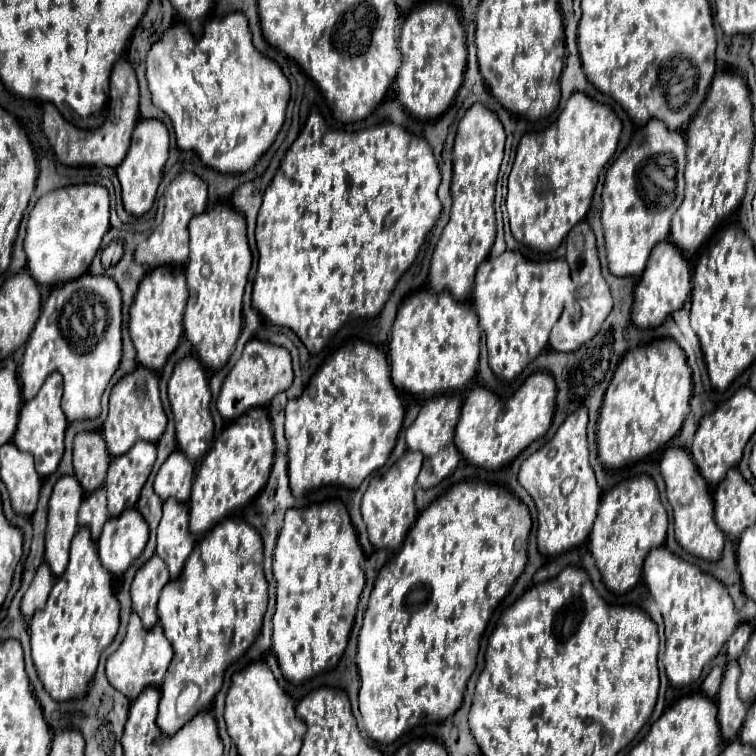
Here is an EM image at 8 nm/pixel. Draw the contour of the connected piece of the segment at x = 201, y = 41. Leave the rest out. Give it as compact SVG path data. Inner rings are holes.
M240 13L208 17L200 37L192 35L186 23L174 23L150 47L146 55L146 79L152 103L172 119L178 147L196 151L208 167L222 173L244 173L254 167L258 157L274 143L290 99L290 81L276 61L264 57L254 47L248 19Z

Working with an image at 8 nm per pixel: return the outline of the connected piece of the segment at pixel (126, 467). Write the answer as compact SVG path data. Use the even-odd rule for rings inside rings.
M136 443L130 451L126 451L126 455L110 461L104 487L108 491L108 511L112 517L118 517L124 509L136 505L140 489L146 483L154 461L154 443Z

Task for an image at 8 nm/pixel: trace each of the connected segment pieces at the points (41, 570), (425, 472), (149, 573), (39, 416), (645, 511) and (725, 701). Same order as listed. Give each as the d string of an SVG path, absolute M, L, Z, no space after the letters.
M42 561L42 565L38 567L32 583L30 583L30 589L26 591L24 599L22 599L22 615L26 619L30 619L34 615L36 609L42 609L48 595L50 595L50 589L54 585L54 577L52 577L52 571L50 567L46 565L46 561Z
M434 395L434 399L428 399L424 403L416 421L406 429L408 449L420 451L424 455L424 467L418 475L418 485L424 489L438 485L444 477L448 477L456 469L456 465L460 461L460 453L452 441L454 427L460 417L460 405L462 403L460 403L458 395Z
M152 555L134 575L132 581L132 609L140 615L144 627L154 627L158 623L156 603L162 587L168 583L168 569L158 555Z
M52 373L44 381L40 393L22 405L18 429L12 439L20 451L28 451L34 455L36 471L40 473L40 477L52 475L62 459L62 453L64 453L64 431L68 427L68 421L66 421L66 415L62 413L60 397L62 397L62 375Z
M644 475L630 481L628 485L614 485L610 491L604 493L594 529L590 533L590 549L596 567L602 573L602 581L608 585L610 591L626 593L638 583L648 551L664 545L666 529L668 515L660 501L658 487L650 477Z
M730 661L726 665L724 671L724 679L722 679L722 687L716 695L716 705L718 705L718 723L720 723L720 731L724 741L734 741L738 737L738 731L744 723L746 711L752 703L742 701L738 697L738 663Z

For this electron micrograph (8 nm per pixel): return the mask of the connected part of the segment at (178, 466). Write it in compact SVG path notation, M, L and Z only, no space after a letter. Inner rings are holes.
M176 449L162 463L154 481L154 491L162 499L176 497L178 501L188 501L192 477L194 477L194 463L186 455L182 455L180 449Z

